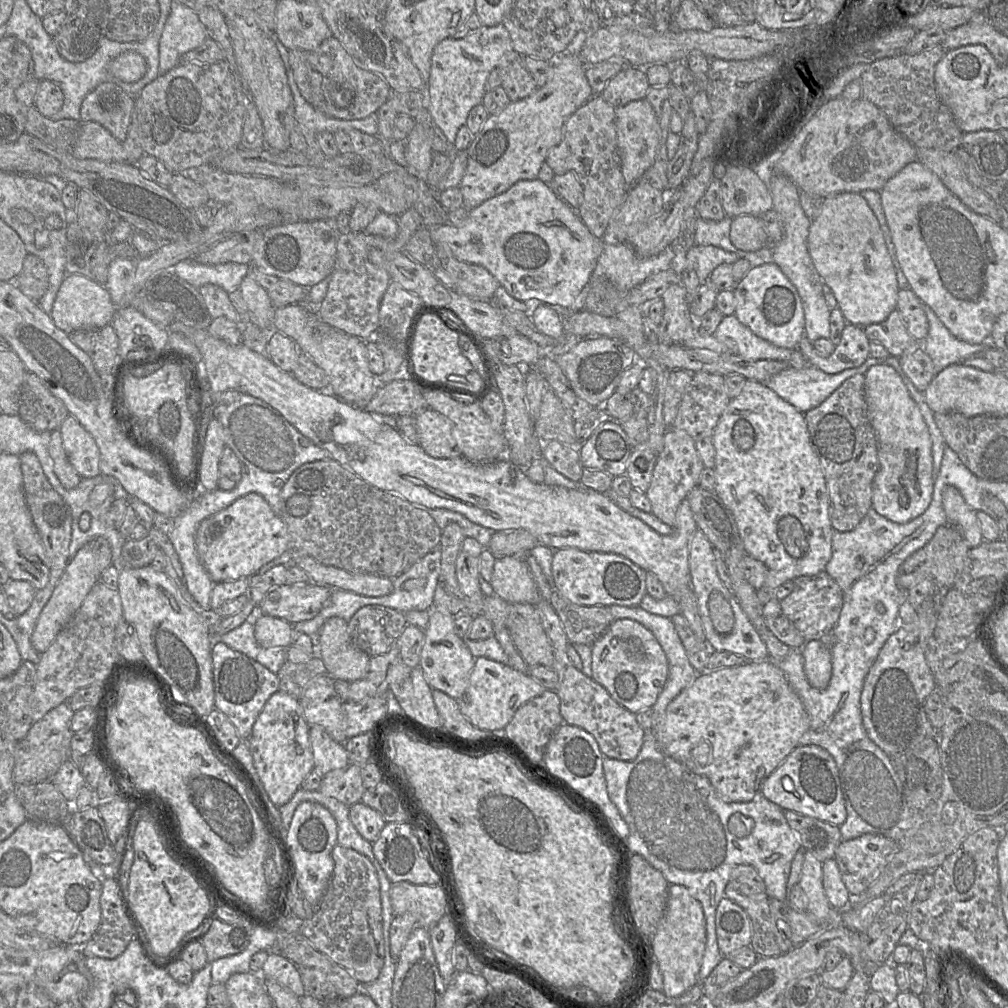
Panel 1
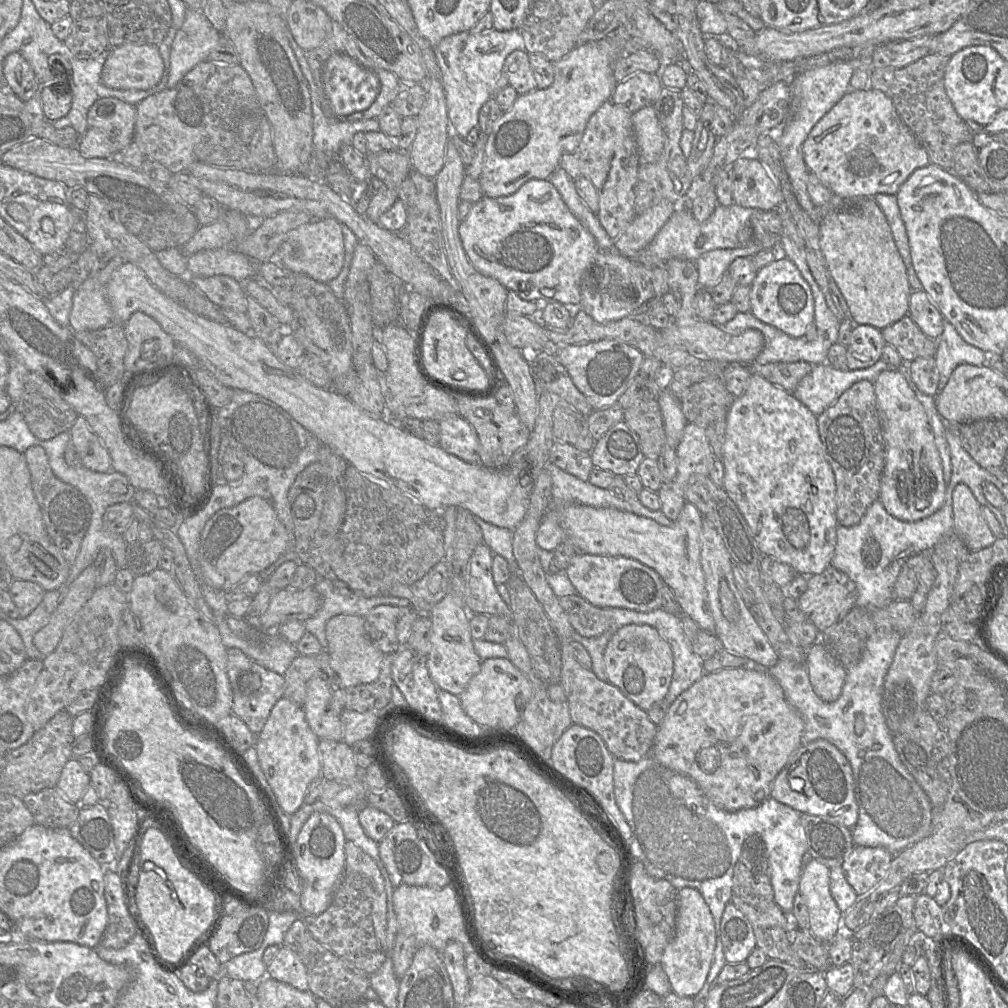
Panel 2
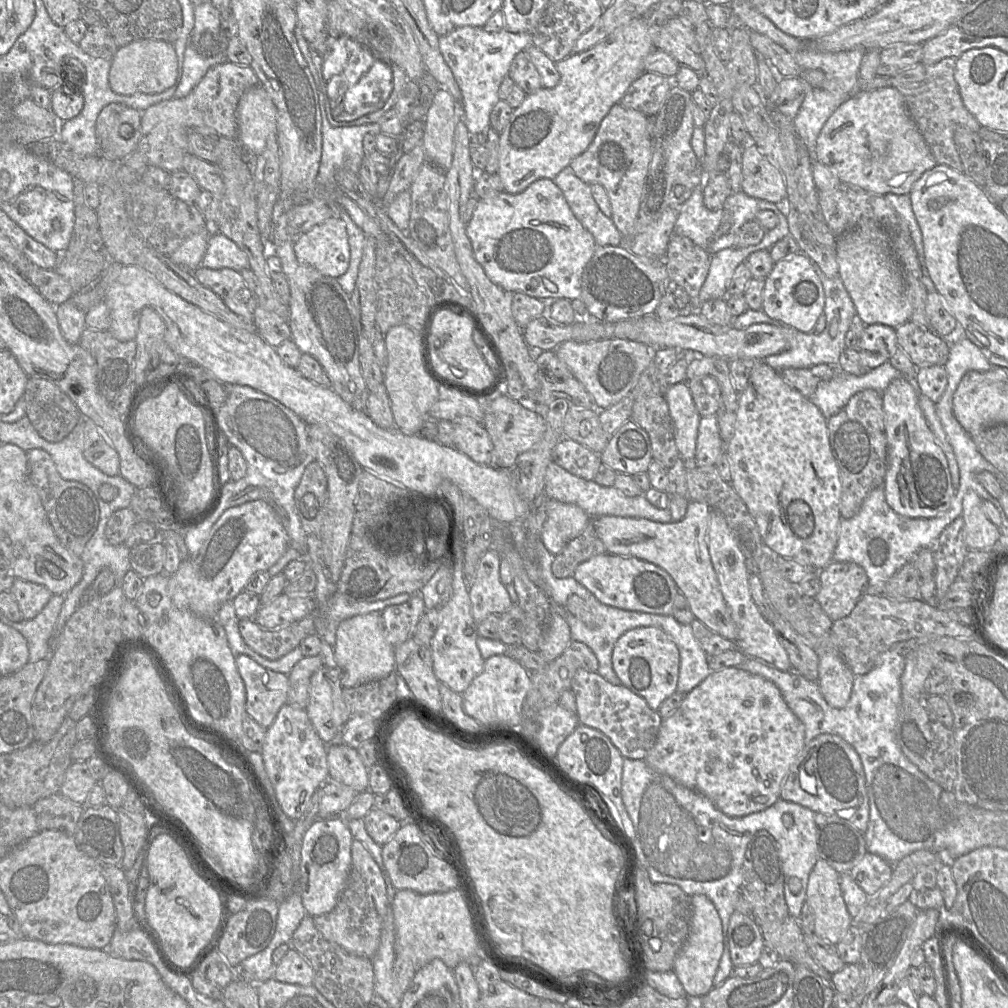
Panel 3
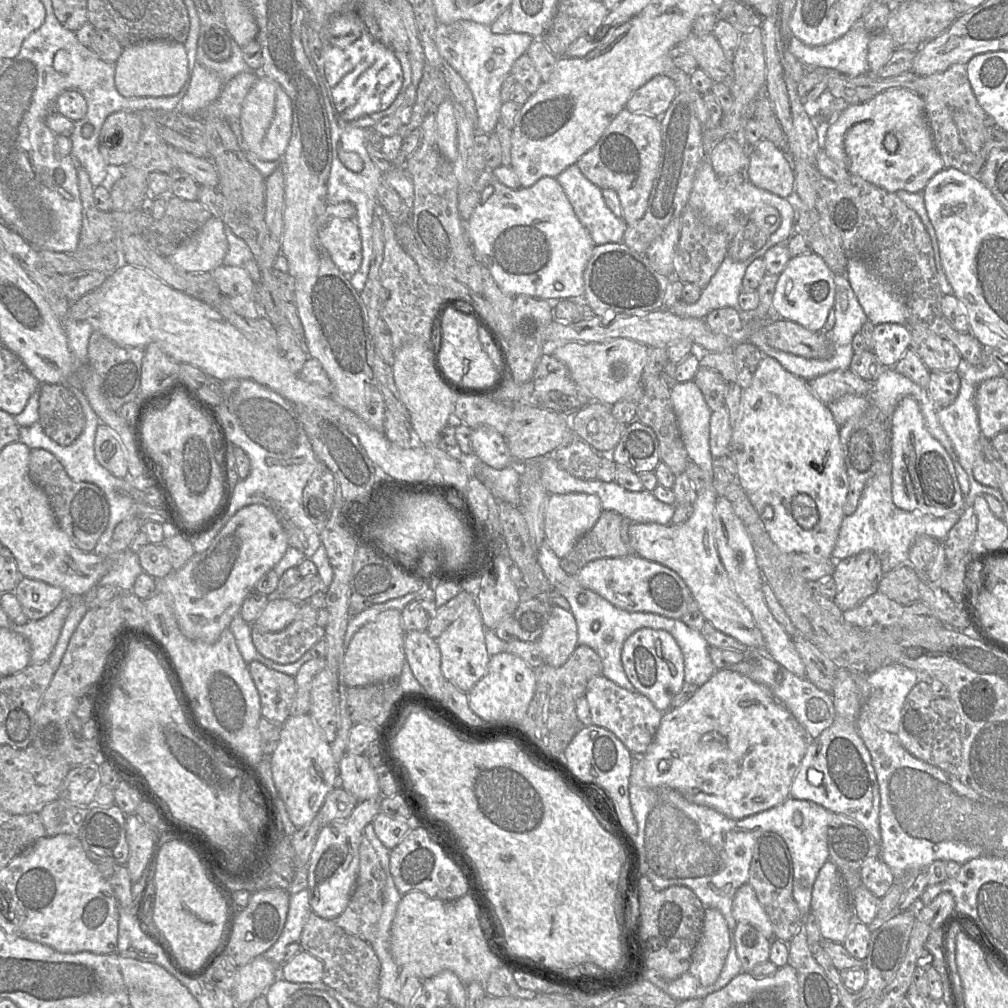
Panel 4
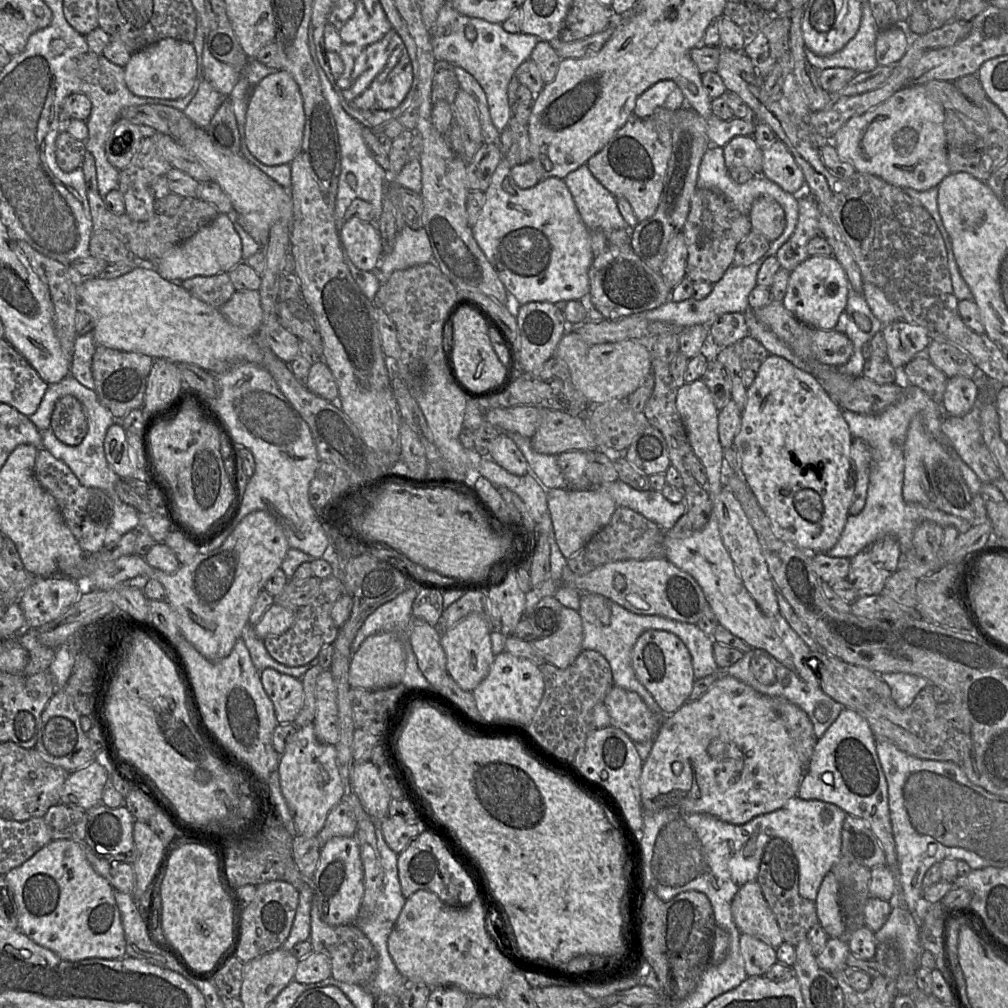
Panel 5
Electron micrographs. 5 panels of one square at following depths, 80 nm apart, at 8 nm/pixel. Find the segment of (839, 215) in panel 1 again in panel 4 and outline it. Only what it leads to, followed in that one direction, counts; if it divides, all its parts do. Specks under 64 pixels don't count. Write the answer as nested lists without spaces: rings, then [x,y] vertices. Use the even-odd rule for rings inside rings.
[[[848,257],[845,276],[873,325],[908,323],[909,310],[903,294],[867,267],[861,258]]]

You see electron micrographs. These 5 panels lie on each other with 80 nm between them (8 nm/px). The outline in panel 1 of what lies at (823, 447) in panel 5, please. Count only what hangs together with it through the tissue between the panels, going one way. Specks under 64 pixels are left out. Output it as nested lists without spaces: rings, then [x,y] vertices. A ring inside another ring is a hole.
[[[746,380],[740,394],[730,400],[712,438],[715,447],[714,491],[732,511],[747,554],[767,566],[763,586],[776,589],[799,576],[825,571],[832,555],[835,530],[829,515],[828,487],[810,442],[804,413],[764,382]]]

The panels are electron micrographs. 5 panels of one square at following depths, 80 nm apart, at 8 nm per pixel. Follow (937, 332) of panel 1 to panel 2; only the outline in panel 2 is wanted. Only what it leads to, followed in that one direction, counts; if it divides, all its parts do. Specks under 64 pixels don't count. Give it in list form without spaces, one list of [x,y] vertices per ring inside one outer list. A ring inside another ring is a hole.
[[[944,319],[942,334],[936,339],[934,356],[940,373],[939,391],[947,384],[954,369],[960,364],[986,365],[988,355],[982,349],[967,343],[955,327]]]

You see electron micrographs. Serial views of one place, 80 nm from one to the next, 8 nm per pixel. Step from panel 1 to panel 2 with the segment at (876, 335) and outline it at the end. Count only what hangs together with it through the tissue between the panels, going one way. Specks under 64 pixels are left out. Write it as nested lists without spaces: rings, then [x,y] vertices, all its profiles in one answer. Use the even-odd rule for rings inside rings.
[[[908,315],[881,331],[886,343],[899,352],[904,362],[919,357],[934,358],[936,354],[936,339],[925,335]]]

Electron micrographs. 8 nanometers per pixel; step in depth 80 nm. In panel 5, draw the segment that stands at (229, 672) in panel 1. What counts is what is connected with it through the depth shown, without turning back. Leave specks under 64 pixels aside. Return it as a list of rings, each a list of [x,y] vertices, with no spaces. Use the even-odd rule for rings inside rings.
[[[272,668],[259,672],[262,686],[274,705],[279,724],[293,723],[304,703],[301,679],[282,674]]]

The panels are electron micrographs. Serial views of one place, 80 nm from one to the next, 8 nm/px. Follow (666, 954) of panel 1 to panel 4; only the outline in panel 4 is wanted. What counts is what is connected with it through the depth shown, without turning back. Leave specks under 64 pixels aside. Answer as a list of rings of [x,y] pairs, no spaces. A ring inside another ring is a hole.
[[[705,910],[700,939],[693,951],[688,973],[702,986],[712,985],[719,977],[730,948],[730,935],[721,913]]]

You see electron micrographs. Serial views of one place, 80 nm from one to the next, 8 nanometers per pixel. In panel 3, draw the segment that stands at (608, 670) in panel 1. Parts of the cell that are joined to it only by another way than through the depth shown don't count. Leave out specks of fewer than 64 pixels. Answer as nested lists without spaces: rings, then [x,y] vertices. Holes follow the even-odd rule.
[[[640,627],[625,632],[615,643],[612,666],[622,686],[642,697],[657,711],[661,703],[676,692],[680,656],[673,640],[656,627]]]

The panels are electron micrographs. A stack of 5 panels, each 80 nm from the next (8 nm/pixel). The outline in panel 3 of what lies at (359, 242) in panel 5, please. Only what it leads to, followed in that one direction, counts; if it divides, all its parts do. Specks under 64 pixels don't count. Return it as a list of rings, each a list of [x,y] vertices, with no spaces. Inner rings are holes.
[[[333,216],[294,240],[294,252],[300,262],[308,264],[325,276],[343,275],[350,262],[346,223]]]

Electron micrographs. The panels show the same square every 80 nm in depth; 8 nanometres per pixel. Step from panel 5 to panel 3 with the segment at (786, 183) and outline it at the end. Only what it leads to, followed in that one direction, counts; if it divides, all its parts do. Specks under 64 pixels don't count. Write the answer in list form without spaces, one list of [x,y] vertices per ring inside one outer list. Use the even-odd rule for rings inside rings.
[[[755,145],[745,149],[742,155],[741,191],[775,204],[787,196],[781,172]]]

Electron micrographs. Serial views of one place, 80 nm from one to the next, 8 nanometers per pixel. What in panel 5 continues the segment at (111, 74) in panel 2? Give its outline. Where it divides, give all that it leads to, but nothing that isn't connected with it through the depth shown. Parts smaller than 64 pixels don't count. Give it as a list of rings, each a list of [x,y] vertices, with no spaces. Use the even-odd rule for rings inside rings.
[[[165,38],[131,55],[124,67],[128,89],[140,97],[178,99],[186,96],[197,76],[197,56],[192,43]]]

